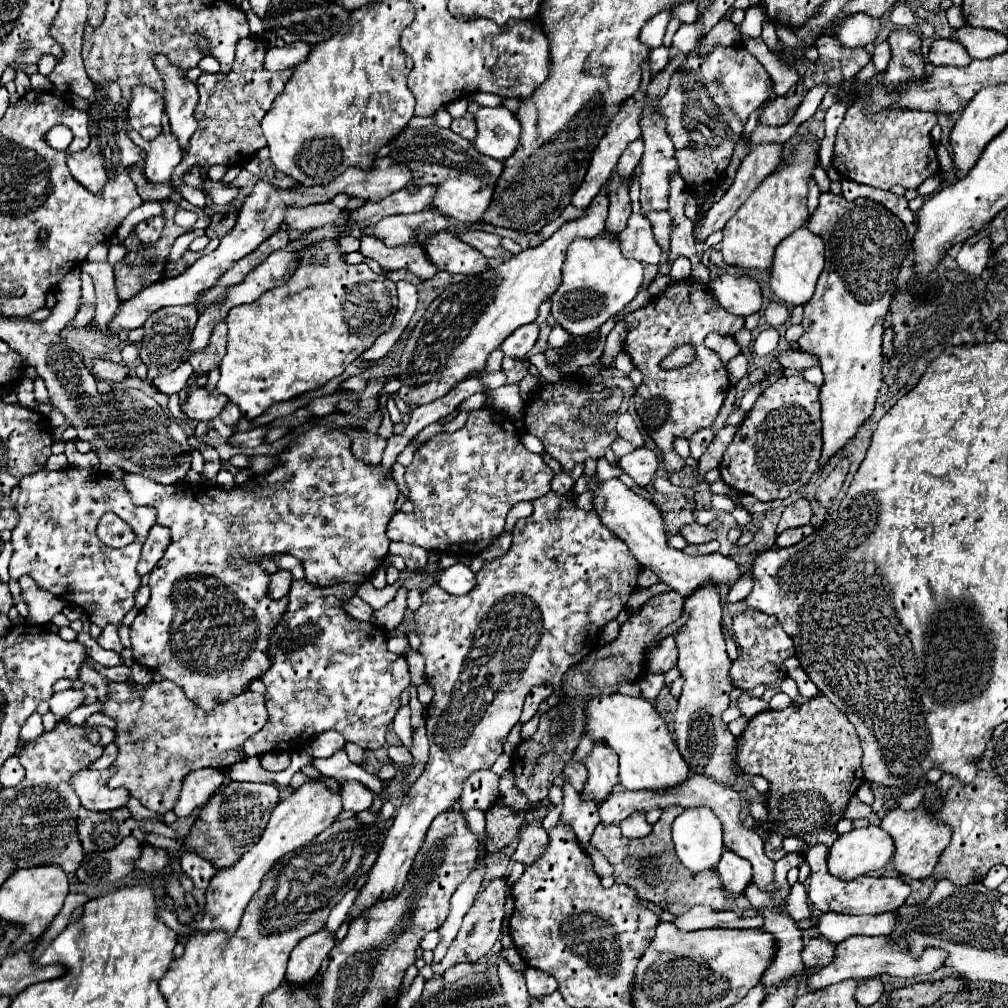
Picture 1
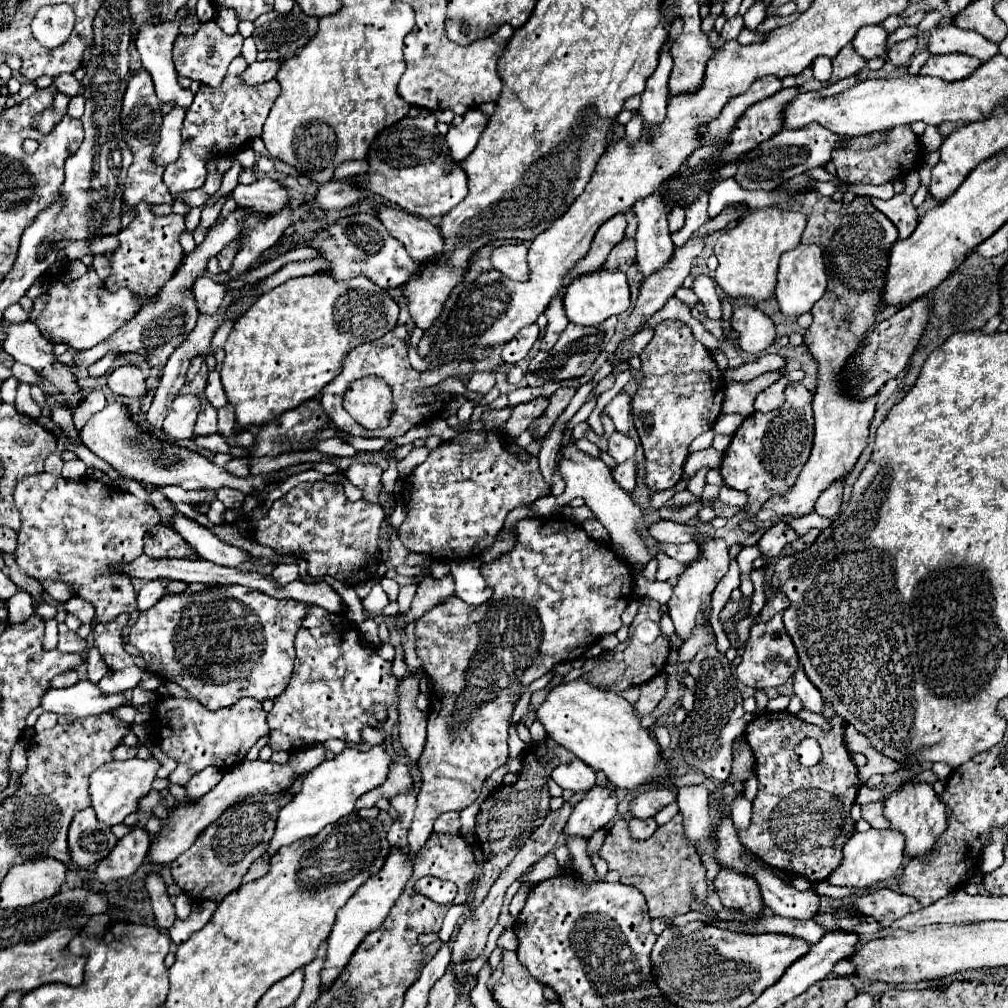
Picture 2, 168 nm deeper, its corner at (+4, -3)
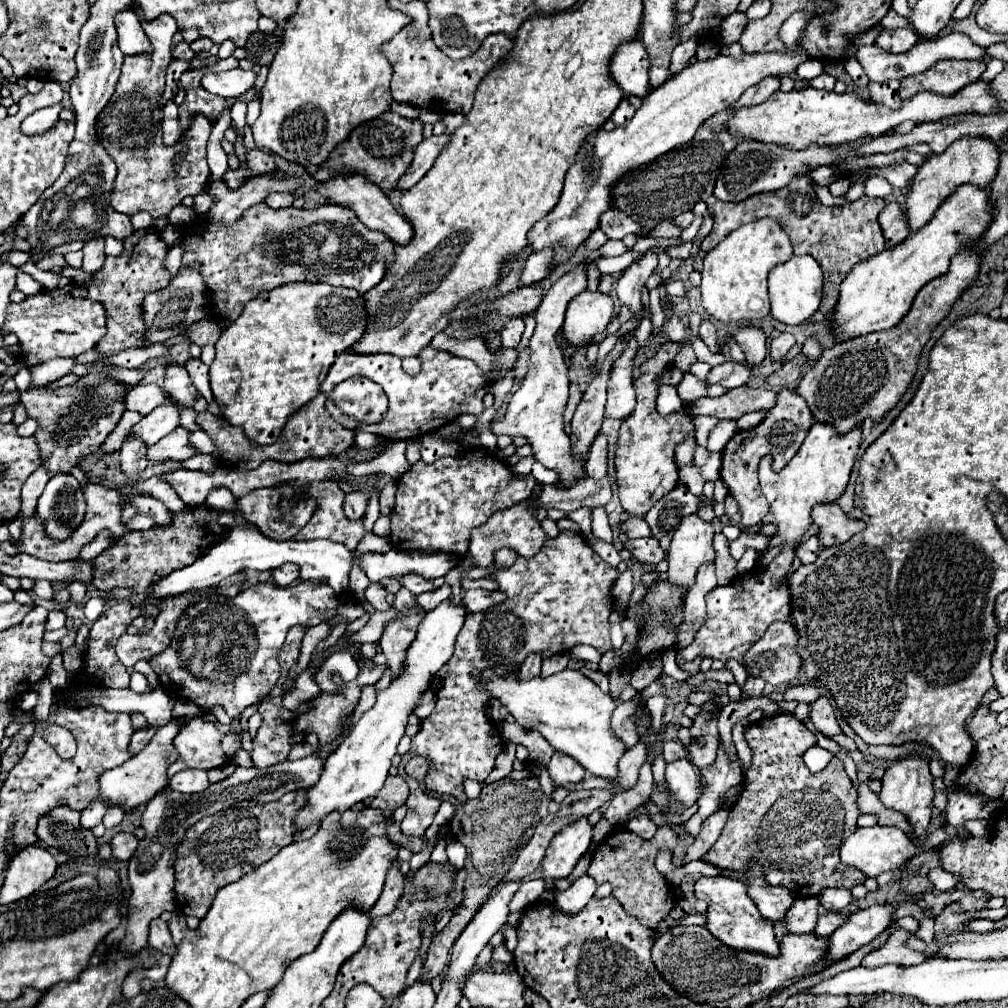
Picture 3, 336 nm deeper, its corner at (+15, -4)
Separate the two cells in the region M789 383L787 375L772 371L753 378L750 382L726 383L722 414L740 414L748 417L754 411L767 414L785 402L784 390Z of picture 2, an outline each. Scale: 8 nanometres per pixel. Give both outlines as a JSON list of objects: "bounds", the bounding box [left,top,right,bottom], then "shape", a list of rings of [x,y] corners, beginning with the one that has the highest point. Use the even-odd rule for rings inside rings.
[{"bounds":[722,371,782,417],"shape":[[[772,371],[761,374],[760,377],[753,378],[750,382],[726,383],[722,414],[740,414],[741,417],[748,417],[750,414],[754,414],[753,400],[762,390],[780,380],[780,377],[782,377],[780,371]]]},{"bounds":[753,375,789,414],"shape":[[[787,375],[780,377],[772,386],[768,386],[756,396],[753,400],[755,411],[767,414],[772,412],[772,410],[777,410],[785,402],[784,390],[789,383],[789,378]]]}]

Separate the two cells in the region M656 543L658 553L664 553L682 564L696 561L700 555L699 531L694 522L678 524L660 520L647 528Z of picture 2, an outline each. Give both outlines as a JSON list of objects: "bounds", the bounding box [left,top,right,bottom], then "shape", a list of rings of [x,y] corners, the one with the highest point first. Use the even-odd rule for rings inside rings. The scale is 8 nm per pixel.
[{"bounds":[647,520,699,544],"shape":[[[660,520],[650,524],[647,530],[650,536],[659,543],[685,544],[699,539],[699,531],[694,522],[678,524]]]},{"bounds":[655,540,700,565],"shape":[[[694,540],[685,544],[656,543],[655,547],[658,553],[664,553],[685,565],[696,561],[696,558],[699,558],[700,555],[699,542]]]}]

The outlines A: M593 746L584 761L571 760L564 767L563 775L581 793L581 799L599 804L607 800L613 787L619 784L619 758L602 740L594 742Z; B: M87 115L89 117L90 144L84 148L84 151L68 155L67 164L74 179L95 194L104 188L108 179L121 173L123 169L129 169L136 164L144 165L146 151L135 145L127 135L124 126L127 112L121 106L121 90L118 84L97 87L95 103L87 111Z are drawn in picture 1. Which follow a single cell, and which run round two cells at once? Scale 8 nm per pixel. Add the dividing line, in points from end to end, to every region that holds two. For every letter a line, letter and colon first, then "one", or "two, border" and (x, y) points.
A: two, border (580, 762), (583, 764), (586, 772), (581, 793)
B: one

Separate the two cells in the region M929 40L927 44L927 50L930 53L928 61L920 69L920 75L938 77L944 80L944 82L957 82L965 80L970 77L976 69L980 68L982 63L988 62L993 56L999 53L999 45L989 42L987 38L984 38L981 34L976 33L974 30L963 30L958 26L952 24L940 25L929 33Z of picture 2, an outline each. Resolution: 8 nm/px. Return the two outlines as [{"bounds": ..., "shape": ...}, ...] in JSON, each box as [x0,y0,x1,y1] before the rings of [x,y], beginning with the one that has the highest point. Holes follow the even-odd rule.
[{"bounds":[927,24,999,62],"shape":[[[952,24],[940,25],[929,33],[927,50],[930,55],[966,54],[988,62],[999,53],[999,45],[989,42],[974,30],[963,30]]]},{"bounds":[920,54,983,82],"shape":[[[966,54],[931,55],[920,69],[920,75],[938,77],[944,82],[957,82],[970,77],[983,62]]]}]

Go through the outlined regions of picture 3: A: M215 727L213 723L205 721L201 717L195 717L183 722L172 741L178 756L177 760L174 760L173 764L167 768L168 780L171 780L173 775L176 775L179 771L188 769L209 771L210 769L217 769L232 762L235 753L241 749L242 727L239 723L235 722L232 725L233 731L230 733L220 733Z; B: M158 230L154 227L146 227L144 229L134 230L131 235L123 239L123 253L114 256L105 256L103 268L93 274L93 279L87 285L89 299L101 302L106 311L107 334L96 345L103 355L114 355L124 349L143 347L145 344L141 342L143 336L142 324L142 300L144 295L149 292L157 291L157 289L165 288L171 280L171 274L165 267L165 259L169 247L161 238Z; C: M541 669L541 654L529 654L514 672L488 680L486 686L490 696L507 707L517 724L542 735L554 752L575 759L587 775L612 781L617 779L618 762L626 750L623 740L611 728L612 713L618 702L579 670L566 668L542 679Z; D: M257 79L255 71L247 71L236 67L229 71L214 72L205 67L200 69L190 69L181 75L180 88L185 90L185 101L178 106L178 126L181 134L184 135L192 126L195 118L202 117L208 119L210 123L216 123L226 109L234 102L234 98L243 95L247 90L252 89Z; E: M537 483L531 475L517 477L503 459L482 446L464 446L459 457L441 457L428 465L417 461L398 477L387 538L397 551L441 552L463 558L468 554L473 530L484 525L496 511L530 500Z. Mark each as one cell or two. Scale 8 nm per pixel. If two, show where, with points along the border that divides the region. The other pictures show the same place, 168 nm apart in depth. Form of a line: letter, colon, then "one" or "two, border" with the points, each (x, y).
A: one
B: one
C: two, border (517, 669), (515, 676), (519, 680), (540, 676)
D: two, border (207, 70), (200, 78), (200, 83), (210, 92), (225, 97), (230, 104)
E: one

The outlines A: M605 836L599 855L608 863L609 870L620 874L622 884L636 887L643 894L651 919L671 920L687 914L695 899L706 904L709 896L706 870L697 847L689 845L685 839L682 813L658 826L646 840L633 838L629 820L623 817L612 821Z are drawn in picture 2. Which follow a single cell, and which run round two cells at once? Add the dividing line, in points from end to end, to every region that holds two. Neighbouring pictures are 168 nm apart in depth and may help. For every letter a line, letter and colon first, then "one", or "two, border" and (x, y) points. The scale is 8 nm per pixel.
A: one

